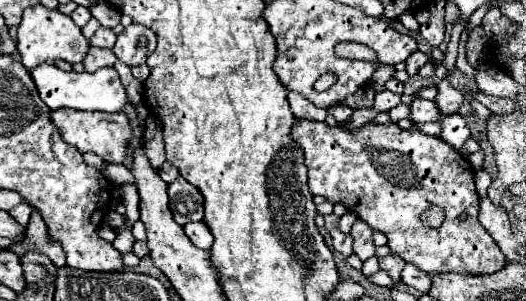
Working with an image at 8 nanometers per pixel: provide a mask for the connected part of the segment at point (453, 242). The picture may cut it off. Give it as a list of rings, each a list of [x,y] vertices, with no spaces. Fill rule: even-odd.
[[[298,118],[294,120],[290,134],[292,140],[304,150],[304,164],[308,168],[308,190],[312,194],[324,196],[334,204],[344,204],[360,220],[368,222],[372,230],[382,232],[388,238],[388,248],[392,250],[392,254],[398,254],[400,258],[428,274],[456,272],[484,276],[504,268],[506,256],[502,254],[494,238],[486,232],[486,228],[478,222],[480,196],[474,188],[472,166],[458,150],[448,146],[444,140],[426,136],[416,126],[402,130],[394,122],[368,122],[358,130],[348,130],[342,124],[328,126],[326,122],[304,122]],[[432,204],[442,206],[446,212],[446,220],[440,228],[428,228],[420,222],[420,214]],[[462,212],[466,212],[466,220],[460,220]]]

